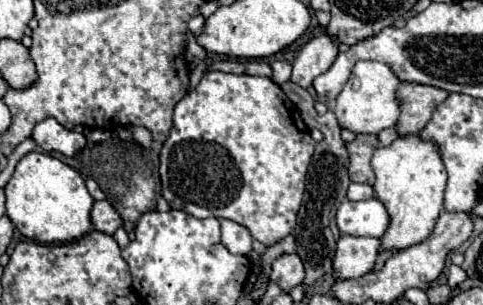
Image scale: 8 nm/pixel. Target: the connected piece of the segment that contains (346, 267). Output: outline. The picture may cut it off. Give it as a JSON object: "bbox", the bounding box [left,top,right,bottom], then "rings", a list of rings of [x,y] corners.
{"bbox":[334,235,380,279],"rings":[[[342,235],[334,257],[334,273],[340,279],[358,279],[372,271],[380,255],[380,239]]]}

